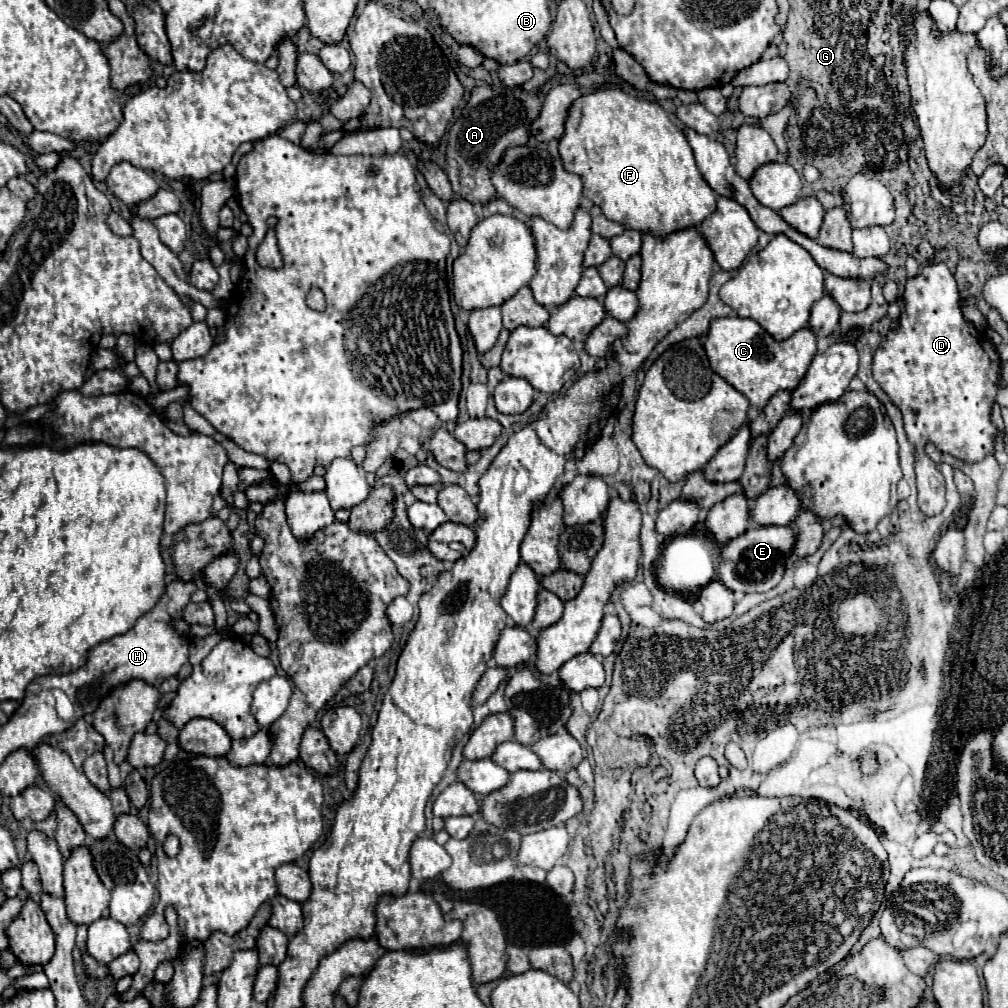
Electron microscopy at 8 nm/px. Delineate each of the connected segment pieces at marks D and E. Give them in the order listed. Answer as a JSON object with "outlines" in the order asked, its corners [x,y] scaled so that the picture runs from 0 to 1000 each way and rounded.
{"outlines":[[[[927,260],[927,262],[919,262],[919,264],[913,264],[913,274],[911,276],[905,276],[899,280],[899,288],[897,288],[897,310],[893,312],[893,317],[891,317],[891,327],[883,327],[881,335],[875,339],[875,359],[873,359],[873,345],[867,353],[867,359],[865,359],[865,369],[867,369],[867,375],[869,379],[875,383],[875,387],[883,393],[883,397],[895,407],[897,411],[897,425],[901,429],[901,435],[905,437],[905,440],[909,440],[909,444],[913,444],[913,452],[909,456],[909,474],[911,474],[911,502],[913,506],[919,510],[919,512],[929,512],[935,508],[938,496],[937,496],[937,474],[933,468],[929,468],[929,460],[917,452],[917,440],[923,437],[931,442],[933,448],[940,448],[944,450],[946,454],[956,454],[956,456],[966,456],[966,458],[972,458],[974,454],[978,454],[980,450],[986,448],[986,440],[988,440],[988,433],[992,431],[992,427],[988,425],[988,421],[984,419],[984,403],[988,399],[988,377],[992,377],[992,353],[986,345],[984,339],[980,339],[978,331],[976,329],[970,329],[968,323],[960,317],[954,317],[954,306],[952,306],[952,292],[950,292],[950,284],[948,284],[948,278],[944,274],[944,270],[940,268],[940,264],[937,260]]],[[[750,522],[746,526],[740,526],[716,544],[712,573],[718,577],[720,583],[726,583],[726,587],[760,587],[776,575],[780,558],[788,550],[788,542],[788,522]]]]}

